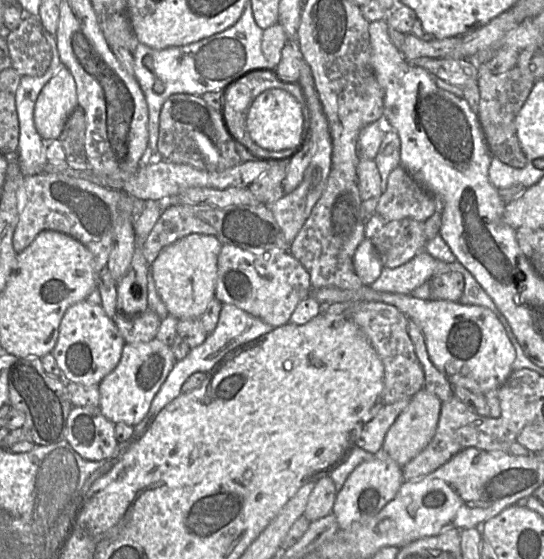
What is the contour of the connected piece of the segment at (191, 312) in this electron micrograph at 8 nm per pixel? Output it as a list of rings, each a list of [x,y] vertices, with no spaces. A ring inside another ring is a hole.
[[[189,234],[161,250],[150,274],[168,314],[177,319],[200,318],[215,297],[217,262],[222,243],[214,235]]]

